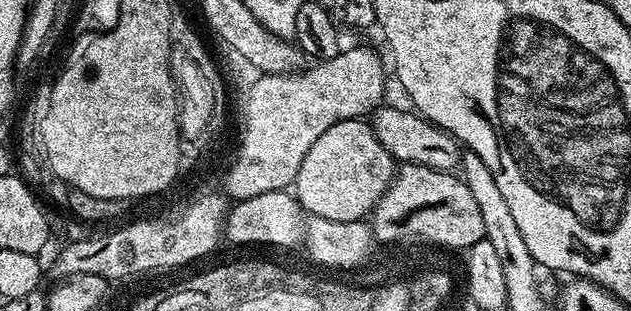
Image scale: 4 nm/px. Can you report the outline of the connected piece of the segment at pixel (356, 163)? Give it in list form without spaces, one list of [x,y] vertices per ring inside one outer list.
[[[350,118],[333,124],[333,128],[327,129],[314,142],[313,148],[305,152],[305,160],[301,160],[301,168],[293,183],[293,193],[308,215],[325,216],[325,220],[361,222],[374,211],[396,173],[397,163],[381,144],[381,140],[377,140],[370,121]]]

